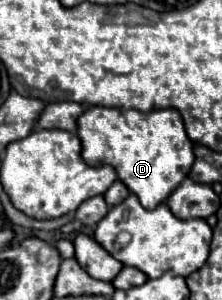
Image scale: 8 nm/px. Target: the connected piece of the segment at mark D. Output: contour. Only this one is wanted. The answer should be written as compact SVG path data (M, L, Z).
M89 105L77 119L77 135L81 139L81 157L87 165L99 167L99 165L111 165L117 171L117 177L129 187L131 193L135 193L145 209L153 209L159 203L163 203L171 191L187 177L191 163L195 159L193 155L193 141L187 137L183 119L179 111L175 109L157 109L157 111L135 111L135 109L117 109L117 107L101 107L101 105Z

